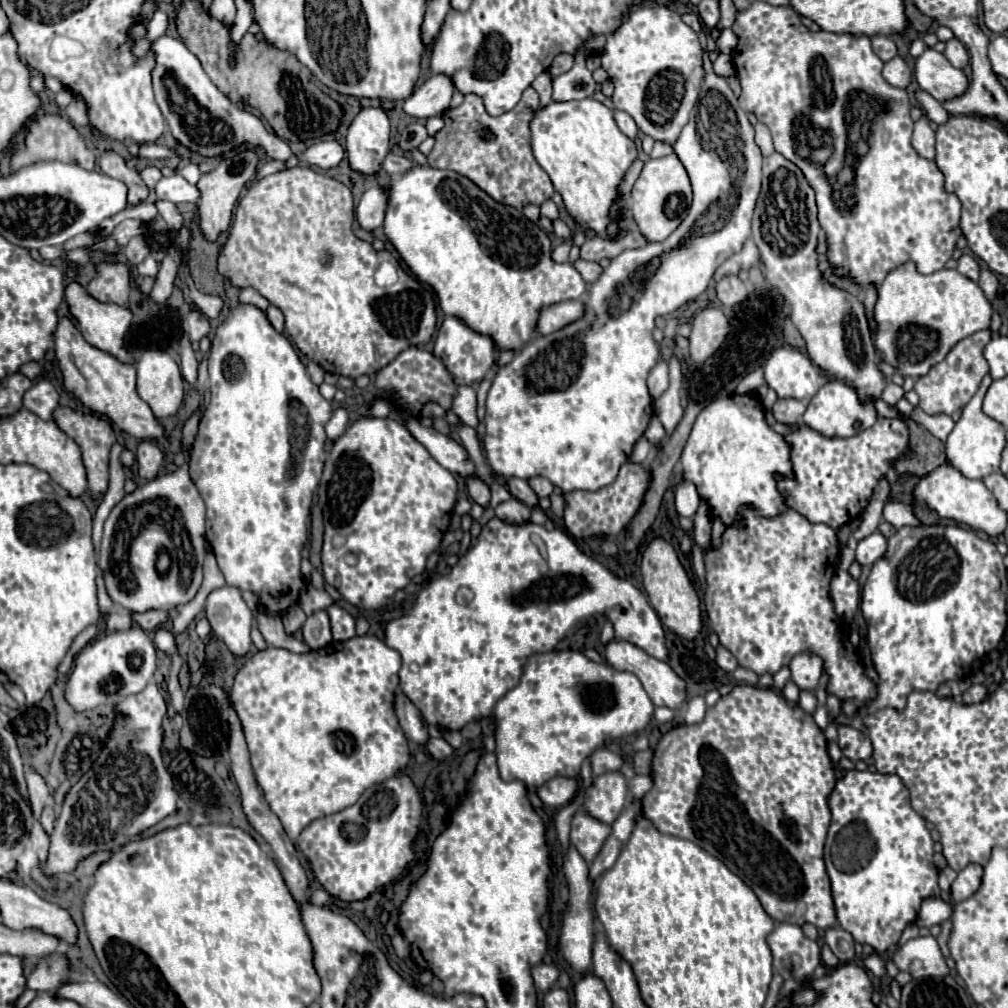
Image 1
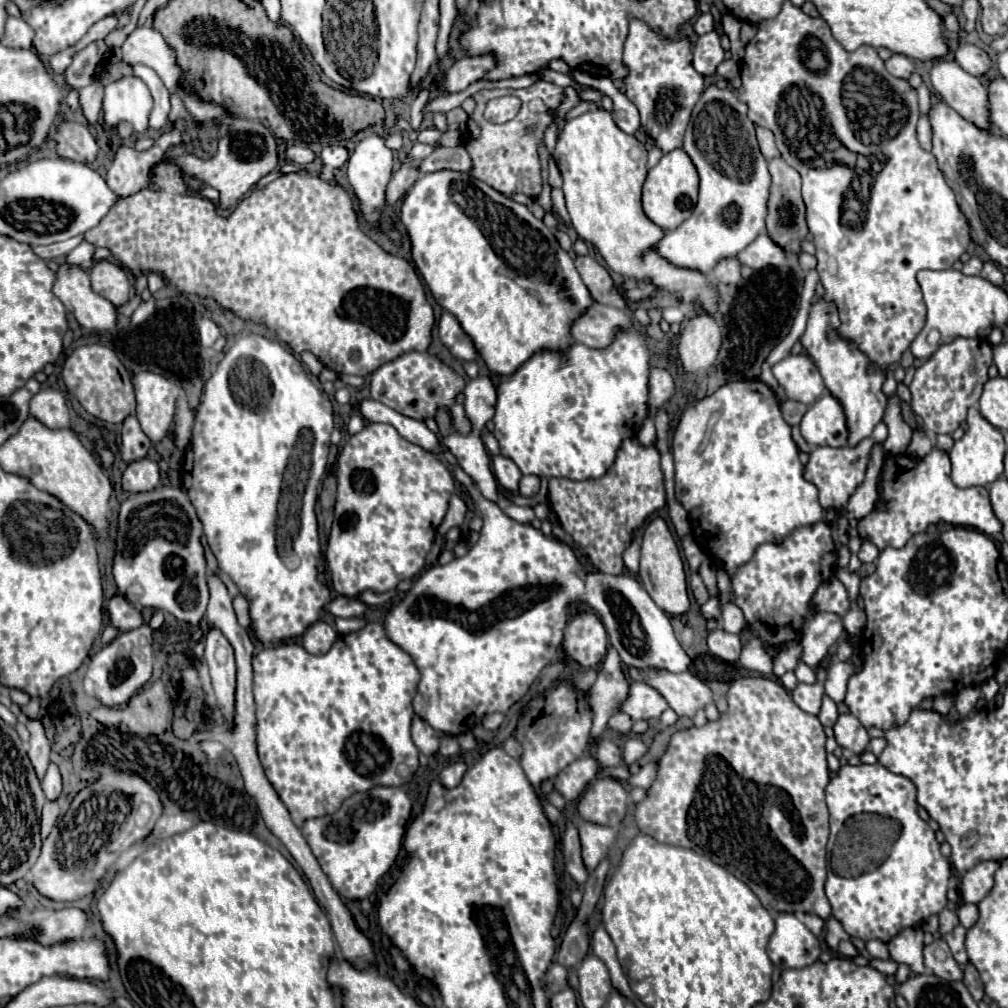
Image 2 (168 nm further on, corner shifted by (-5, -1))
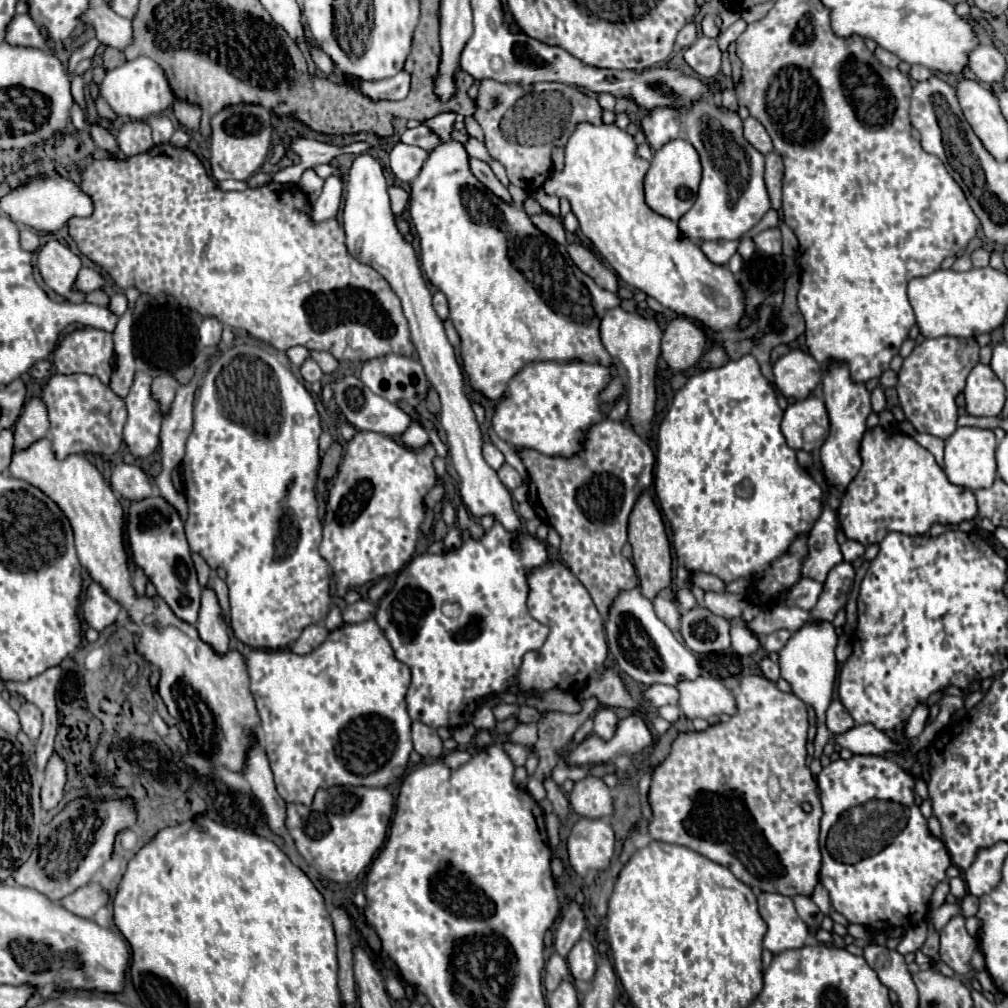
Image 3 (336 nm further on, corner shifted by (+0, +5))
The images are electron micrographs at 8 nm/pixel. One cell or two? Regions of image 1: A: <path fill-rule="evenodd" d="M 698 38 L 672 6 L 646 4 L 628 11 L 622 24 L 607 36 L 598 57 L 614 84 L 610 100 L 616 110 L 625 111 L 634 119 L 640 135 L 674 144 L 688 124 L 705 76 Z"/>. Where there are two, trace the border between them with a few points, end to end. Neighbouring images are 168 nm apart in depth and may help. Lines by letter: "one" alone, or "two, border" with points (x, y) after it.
A: one

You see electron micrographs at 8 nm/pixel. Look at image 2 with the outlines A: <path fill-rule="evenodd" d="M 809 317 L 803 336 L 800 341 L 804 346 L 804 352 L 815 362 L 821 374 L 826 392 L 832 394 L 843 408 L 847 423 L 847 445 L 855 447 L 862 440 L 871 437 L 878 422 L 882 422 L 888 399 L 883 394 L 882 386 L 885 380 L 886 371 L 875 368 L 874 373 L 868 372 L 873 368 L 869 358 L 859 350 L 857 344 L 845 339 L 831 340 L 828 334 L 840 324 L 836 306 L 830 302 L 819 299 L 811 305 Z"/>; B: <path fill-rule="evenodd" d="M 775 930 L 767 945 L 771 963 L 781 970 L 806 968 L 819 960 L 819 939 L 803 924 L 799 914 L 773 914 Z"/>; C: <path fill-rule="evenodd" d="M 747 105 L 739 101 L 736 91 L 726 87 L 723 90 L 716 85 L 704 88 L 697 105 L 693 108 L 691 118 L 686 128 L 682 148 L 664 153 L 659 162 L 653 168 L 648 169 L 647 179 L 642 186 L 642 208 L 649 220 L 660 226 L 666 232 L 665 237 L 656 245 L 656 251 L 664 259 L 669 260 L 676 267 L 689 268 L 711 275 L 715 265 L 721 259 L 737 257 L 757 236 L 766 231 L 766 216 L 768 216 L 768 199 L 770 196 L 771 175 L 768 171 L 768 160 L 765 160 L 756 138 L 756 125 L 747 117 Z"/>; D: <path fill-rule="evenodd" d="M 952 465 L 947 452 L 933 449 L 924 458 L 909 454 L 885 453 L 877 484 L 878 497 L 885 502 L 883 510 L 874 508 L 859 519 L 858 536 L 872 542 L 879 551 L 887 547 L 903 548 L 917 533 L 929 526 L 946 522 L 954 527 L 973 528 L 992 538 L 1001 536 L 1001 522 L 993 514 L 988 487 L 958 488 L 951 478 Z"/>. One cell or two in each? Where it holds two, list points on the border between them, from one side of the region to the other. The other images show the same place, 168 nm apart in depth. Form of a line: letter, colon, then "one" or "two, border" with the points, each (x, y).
A: one
B: one
C: two, border (681, 149), (696, 169), (699, 179), (697, 201), (690, 215), (666, 232)
D: one

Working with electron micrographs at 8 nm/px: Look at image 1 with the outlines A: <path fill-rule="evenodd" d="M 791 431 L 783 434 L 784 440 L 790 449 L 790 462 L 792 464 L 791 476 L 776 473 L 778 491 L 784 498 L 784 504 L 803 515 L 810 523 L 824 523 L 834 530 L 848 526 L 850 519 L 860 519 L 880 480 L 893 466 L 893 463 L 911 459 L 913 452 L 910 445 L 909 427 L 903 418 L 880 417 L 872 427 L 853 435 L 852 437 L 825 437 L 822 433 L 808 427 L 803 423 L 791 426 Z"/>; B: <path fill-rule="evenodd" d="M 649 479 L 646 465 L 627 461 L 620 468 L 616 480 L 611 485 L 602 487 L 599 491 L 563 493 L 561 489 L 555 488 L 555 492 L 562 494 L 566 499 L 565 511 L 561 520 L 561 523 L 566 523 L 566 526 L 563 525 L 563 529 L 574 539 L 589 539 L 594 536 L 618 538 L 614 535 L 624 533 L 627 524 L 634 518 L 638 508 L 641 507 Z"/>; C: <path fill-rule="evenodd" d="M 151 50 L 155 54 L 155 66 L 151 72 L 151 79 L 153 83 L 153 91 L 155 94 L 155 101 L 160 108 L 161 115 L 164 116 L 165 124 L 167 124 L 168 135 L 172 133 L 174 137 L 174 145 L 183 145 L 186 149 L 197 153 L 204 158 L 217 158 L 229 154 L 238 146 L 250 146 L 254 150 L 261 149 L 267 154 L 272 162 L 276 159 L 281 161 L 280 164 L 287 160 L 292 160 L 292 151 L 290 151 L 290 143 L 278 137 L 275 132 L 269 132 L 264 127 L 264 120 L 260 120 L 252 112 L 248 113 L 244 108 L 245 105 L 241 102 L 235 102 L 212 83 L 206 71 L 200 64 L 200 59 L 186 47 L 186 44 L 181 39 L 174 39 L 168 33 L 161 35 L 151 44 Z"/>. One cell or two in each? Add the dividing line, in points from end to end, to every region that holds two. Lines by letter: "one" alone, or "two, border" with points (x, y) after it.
A: one
B: one
C: one

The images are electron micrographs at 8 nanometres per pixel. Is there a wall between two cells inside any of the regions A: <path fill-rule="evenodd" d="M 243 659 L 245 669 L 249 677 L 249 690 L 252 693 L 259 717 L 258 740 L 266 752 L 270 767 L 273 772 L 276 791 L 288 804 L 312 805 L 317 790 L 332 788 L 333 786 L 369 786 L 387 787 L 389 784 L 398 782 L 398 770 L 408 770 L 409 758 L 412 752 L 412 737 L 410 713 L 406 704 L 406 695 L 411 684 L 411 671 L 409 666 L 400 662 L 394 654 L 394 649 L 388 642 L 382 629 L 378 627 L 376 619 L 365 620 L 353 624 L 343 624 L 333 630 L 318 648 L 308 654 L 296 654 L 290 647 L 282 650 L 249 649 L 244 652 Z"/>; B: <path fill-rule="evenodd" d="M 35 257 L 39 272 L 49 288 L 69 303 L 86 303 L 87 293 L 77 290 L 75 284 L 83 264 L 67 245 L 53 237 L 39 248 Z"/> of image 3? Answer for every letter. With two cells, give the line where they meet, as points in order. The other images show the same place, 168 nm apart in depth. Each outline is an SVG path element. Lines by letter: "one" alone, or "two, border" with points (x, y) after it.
A: one
B: one

